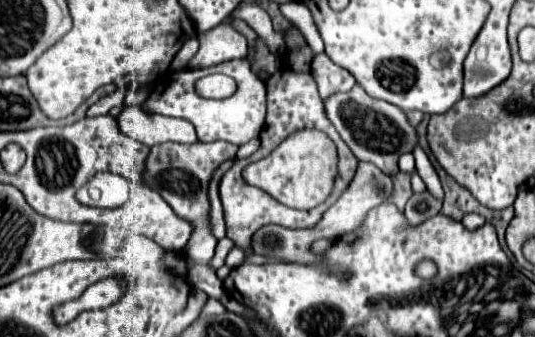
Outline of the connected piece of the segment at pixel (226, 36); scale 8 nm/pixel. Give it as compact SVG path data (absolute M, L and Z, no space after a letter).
M220 23L214 29L200 33L200 51L194 55L188 67L208 67L212 61L226 61L246 57L246 37L234 31L228 23Z

